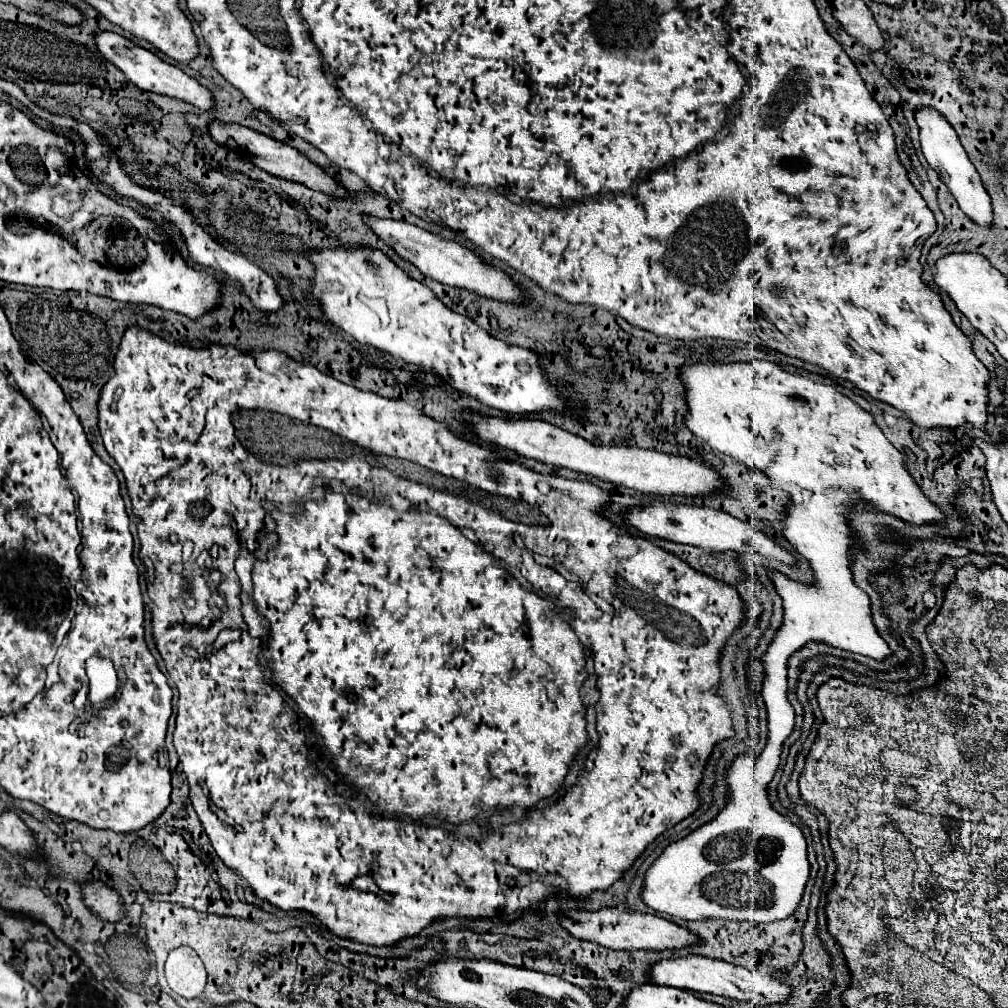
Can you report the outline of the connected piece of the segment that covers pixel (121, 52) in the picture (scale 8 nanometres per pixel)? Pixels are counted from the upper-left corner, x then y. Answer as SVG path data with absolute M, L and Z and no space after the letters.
M97 32L95 44L97 44L99 52L105 56L105 60L109 60L111 64L115 64L141 90L157 92L157 94L167 94L167 96L185 100L185 102L189 102L189 104L193 104L193 106L197 106L201 110L209 110L213 106L211 92L207 88L203 88L195 78L187 76L181 68L163 62L157 54L153 54L151 50L145 50L145 48L137 46L129 38L121 36L121 34L115 34L115 32Z

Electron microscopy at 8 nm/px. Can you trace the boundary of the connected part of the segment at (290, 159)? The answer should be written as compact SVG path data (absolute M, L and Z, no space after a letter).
M211 120L207 130L209 130L211 138L221 146L225 146L229 138L233 138L237 148L239 148L239 152L245 154L255 166L259 166L261 170L265 170L269 174L301 182L301 184L305 184L305 186L309 186L313 190L319 190L319 192L325 192L325 194L331 194L331 196L345 196L345 190L329 174L325 174L317 164L313 164L299 150L287 146L285 142L273 140L273 138L269 138L269 136L261 134L261 132L255 132L255 130L247 128L247 126L241 126L241 124L229 124L229 122L219 122L219 120Z

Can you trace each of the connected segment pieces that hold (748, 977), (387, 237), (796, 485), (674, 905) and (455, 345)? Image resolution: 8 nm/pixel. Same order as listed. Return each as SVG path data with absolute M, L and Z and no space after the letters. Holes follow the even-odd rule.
M689 954L681 958L667 958L659 960L649 966L649 972L645 972L651 982L655 984L665 984L665 986L675 986L683 990L695 990L695 992L711 992L711 994L721 994L727 998L737 998L745 1000L757 1006L767 1006L773 1002L783 1002L791 994L791 988L779 980L775 980L771 974L763 974L759 970L745 970L741 966L729 964L725 960L715 960L699 954Z
M363 214L365 224L369 224L369 228L387 244L391 246L403 260L415 264L425 276L431 276L443 284L449 286L457 286L457 288L467 288L473 290L481 296L493 298L493 300L503 300L503 302L515 302L521 304L525 302L523 292L513 284L513 280L497 266L487 266L481 262L479 256L475 256L469 248L451 242L451 240L443 240L441 236L423 230L419 226L407 224L403 220L389 220L389 218L377 218L371 214Z
M699 360L693 364L683 364L679 368L679 380L685 386L687 404L683 424L695 436L705 440L713 448L713 452L727 454L745 468L761 470L775 488L781 488L789 494L791 504L785 508L785 518L781 520L783 536L797 550L797 554L801 554L809 562L815 574L815 582L801 584L791 580L783 572L767 568L767 576L783 600L783 624L775 632L767 652L761 658L765 670L763 682L769 680L769 686L763 686L763 690L769 690L769 694L777 694L777 678L783 676L783 672L779 670L787 666L787 658L795 650L805 646L807 640L827 642L835 648L857 652L875 660L883 660L885 656L889 656L891 650L887 642L877 634L877 628L873 626L869 598L853 584L853 576L849 570L849 544L853 544L853 540L843 512L853 502L865 500L871 506L895 514L911 524L941 522L943 514L915 484L915 480L907 472L903 454L895 450L895 446L883 436L869 412L837 392L833 386L813 382L799 374L791 374L779 364L767 360L731 364Z
M789 700L787 706L789 712L783 712L781 716L789 716L789 720L767 720L769 732L765 748L761 734L761 742L755 748L739 754L729 764L725 774L725 808L689 836L671 842L651 864L641 888L641 900L649 908L683 920L727 918L741 922L775 922L795 912L809 878L807 842L803 832L788 817L773 810L765 794L765 788L779 766L781 746L795 724L795 712ZM737 786L751 786L751 789L746 796L737 798ZM721 828L725 828L725 832L721 832Z
M337 246L329 250L303 248L301 254L315 270L315 280L311 284L311 298L319 304L323 316L333 326L345 330L357 342L369 344L407 364L421 366L427 372L433 370L457 392L465 392L467 396L473 396L479 402L499 408L503 412L531 414L549 408L561 410L561 402L543 382L541 370L537 366L537 356L531 350L505 344L503 340L497 340L489 332L479 328L471 318L453 312L435 296L435 292L427 284L411 278L381 250L371 246L359 246L359 248Z

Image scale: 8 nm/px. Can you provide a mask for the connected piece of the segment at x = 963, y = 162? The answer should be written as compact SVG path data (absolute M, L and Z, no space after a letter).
M917 108L915 112L915 122L919 126L921 132L921 150L925 160L929 162L929 166L941 176L941 180L949 186L949 190L953 192L953 196L957 198L961 210L977 224L981 226L989 226L993 222L993 212L991 212L991 198L985 192L981 178L975 170L975 166L971 164L971 160L967 158L967 152L963 150L963 146L959 144L957 132L955 128L947 122L947 118L943 114L939 114L935 108Z

